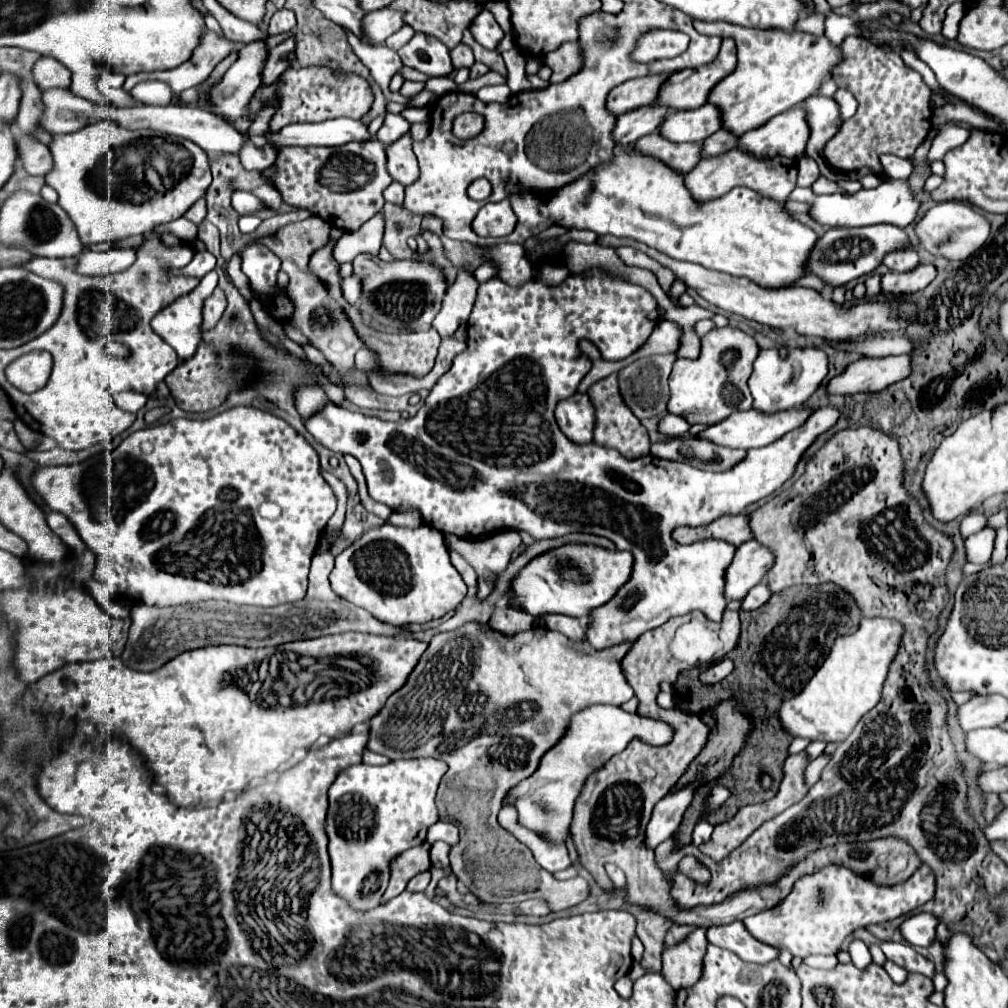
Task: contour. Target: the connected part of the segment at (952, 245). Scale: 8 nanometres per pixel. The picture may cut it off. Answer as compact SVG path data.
M944 201L930 207L928 213L916 223L916 235L920 239L920 245L928 249L928 253L940 255L952 261L960 261L970 257L974 251L978 251L986 243L990 235L990 221L964 203Z

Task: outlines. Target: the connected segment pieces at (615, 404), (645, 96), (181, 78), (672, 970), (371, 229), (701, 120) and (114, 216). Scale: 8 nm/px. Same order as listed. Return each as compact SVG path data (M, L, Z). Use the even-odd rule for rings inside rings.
M610 375L596 385L588 389L588 395L596 407L596 429L594 429L594 441L604 447L618 449L628 459L638 459L646 453L650 453L650 439L646 433L646 427L636 419L636 415L630 411L630 407L624 403L620 391L618 391L618 377Z
M658 73L658 75L636 77L618 85L608 95L608 109L616 115L622 115L626 111L654 103L654 99L658 99L658 87L662 87L662 83L668 77L670 77L668 73Z
M204 29L200 45L198 45L198 49L194 49L194 55L188 59L188 63L182 63L180 67L170 69L170 71L152 71L152 73L130 75L126 79L126 89L134 87L140 81L156 79L156 81L164 81L166 85L170 85L170 89L174 93L182 93L184 89L204 83L208 79L208 75L212 73L212 69L234 51L240 51L238 43L232 43L232 41L220 37L218 33Z
M698 927L684 941L670 945L664 951L662 975L674 989L692 987L694 983L698 983L698 975L702 975L702 959L706 955L706 947L706 929Z
M381 212L364 223L358 231L342 235L342 239L334 247L334 259L338 259L338 263L346 263L360 253L378 255L382 235L384 235L384 217Z
M704 103L690 111L670 111L664 117L660 133L674 143L694 143L706 139L706 135L712 135L718 129L722 129L720 107Z
M110 119L86 125L74 133L54 135L50 151L54 157L54 169L46 175L46 185L56 189L58 205L78 227L78 235L84 245L106 243L104 241L110 243L130 235L154 231L158 225L166 225L182 217L212 183L208 157L192 141L164 137L150 129L128 131Z

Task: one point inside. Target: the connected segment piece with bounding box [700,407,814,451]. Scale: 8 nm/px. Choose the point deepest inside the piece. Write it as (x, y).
(749, 429)

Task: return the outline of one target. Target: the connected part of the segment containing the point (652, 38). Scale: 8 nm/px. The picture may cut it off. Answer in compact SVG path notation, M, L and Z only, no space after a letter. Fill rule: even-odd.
M654 29L646 31L632 51L632 59L636 63L652 63L658 59L670 59L686 51L690 37L682 31L668 31L668 29Z

